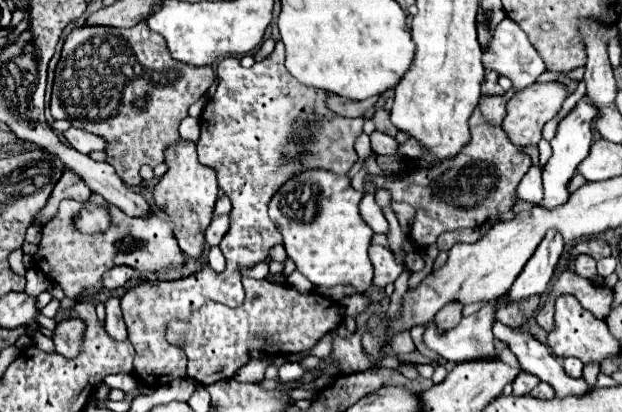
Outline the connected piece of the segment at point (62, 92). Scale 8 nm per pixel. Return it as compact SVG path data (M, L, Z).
M146 21L130 29L120 27L76 27L64 41L62 57L56 65L54 89L52 89L52 117L76 117L70 123L94 135L102 135L106 141L106 163L110 163L118 177L136 187L142 183L140 167L156 167L164 161L164 149L180 141L178 125L188 117L188 107L206 95L214 83L212 67L188 67L172 61L166 39L160 33L148 29Z

